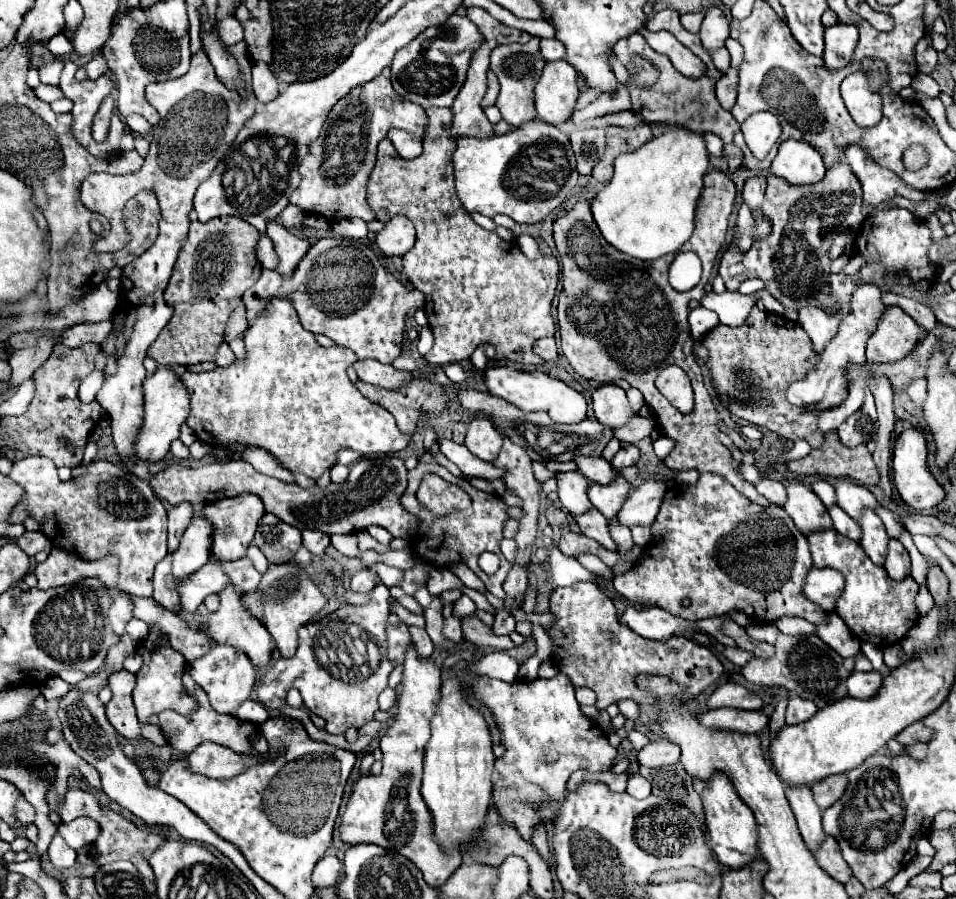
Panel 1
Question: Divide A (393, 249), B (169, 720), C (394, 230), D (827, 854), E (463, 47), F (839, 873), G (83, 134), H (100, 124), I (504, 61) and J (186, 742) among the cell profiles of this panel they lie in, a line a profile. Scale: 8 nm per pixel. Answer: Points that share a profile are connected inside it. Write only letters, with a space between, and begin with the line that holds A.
A C
B J
D F
E
G
H
I

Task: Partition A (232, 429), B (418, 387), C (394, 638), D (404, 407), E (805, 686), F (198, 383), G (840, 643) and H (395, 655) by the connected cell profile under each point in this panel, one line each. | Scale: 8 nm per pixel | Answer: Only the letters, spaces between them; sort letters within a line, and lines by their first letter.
A F
B D
C H
E
G

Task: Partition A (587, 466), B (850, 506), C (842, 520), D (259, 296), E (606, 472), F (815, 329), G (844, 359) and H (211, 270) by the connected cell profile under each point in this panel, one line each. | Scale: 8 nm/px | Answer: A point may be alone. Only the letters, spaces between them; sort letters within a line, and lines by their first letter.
A E
B
C
D
F
G
H

